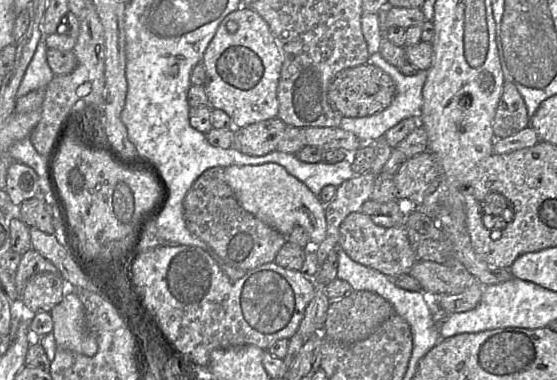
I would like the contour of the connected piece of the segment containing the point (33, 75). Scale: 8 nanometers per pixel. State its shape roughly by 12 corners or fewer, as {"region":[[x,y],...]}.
{"region":[[45,36],[17,90],[17,98],[46,87],[55,75],[47,62]]}

